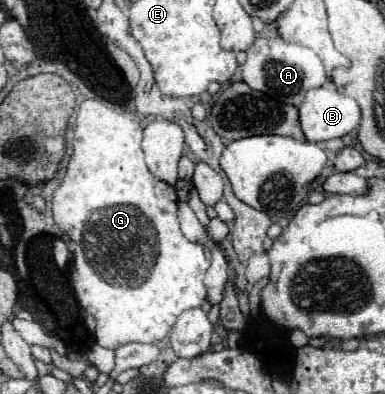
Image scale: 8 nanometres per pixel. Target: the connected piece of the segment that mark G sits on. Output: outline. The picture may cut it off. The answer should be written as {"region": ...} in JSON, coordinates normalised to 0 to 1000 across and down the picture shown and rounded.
{"region":[[[257,246],[221,254],[205,269],[195,350],[190,363],[182,358],[190,396],[164,462],[138,492],[143,569],[195,619],[184,726],[205,777],[252,812],[247,868],[288,888],[335,868],[408,873],[429,863],[475,787],[532,766],[527,701],[548,670],[527,624],[491,614],[465,584],[460,482],[403,452],[371,406],[371,320],[345,294],[314,289],[309,261],[296,261],[306,269],[299,284],[294,261]]]}

